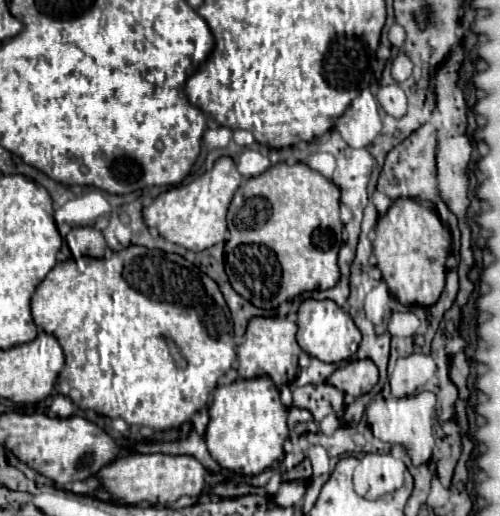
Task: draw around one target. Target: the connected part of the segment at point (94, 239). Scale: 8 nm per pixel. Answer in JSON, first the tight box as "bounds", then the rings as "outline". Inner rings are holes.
{"bounds":[66,227,106,259],"outline":[[[72,227],[72,231],[66,237],[66,243],[76,259],[82,255],[104,257],[106,253],[104,235],[96,227]]]}

